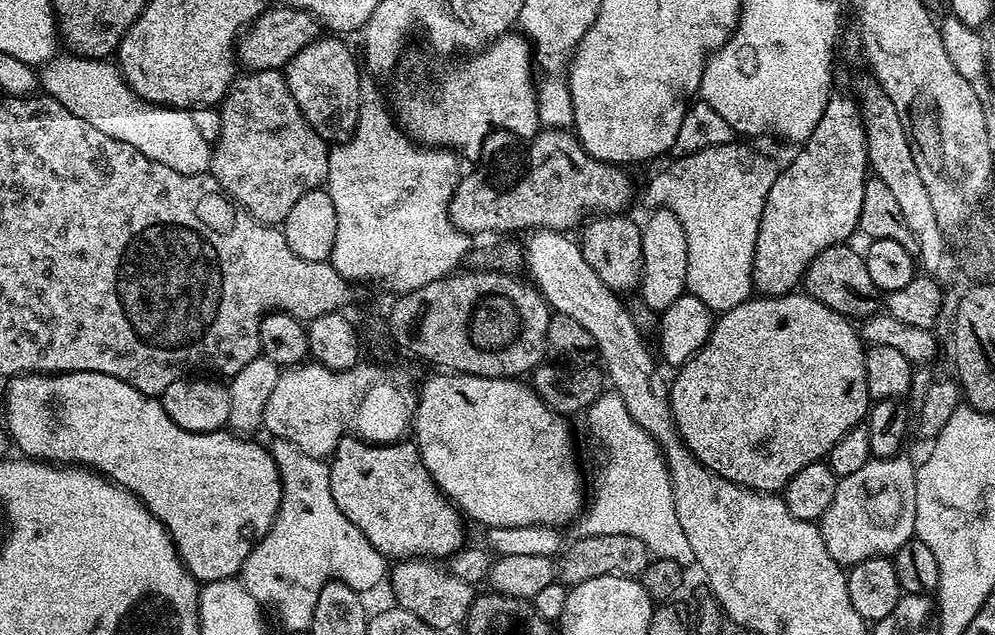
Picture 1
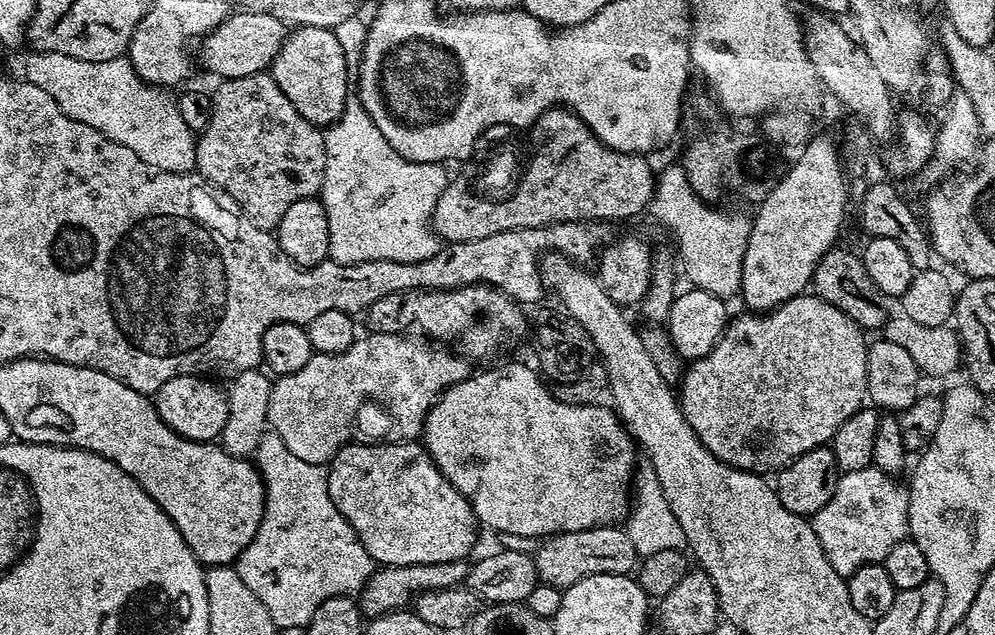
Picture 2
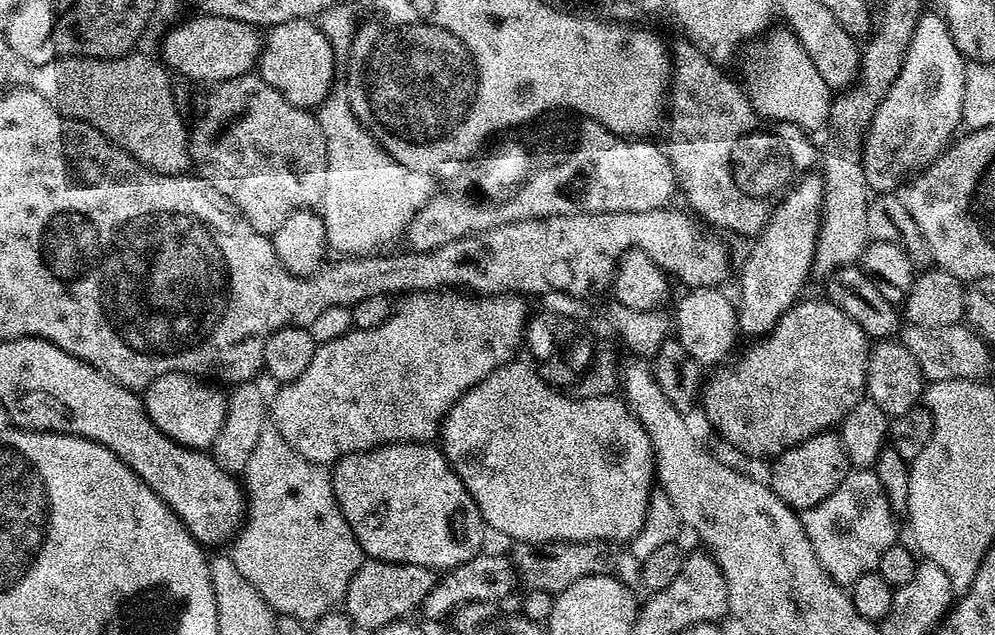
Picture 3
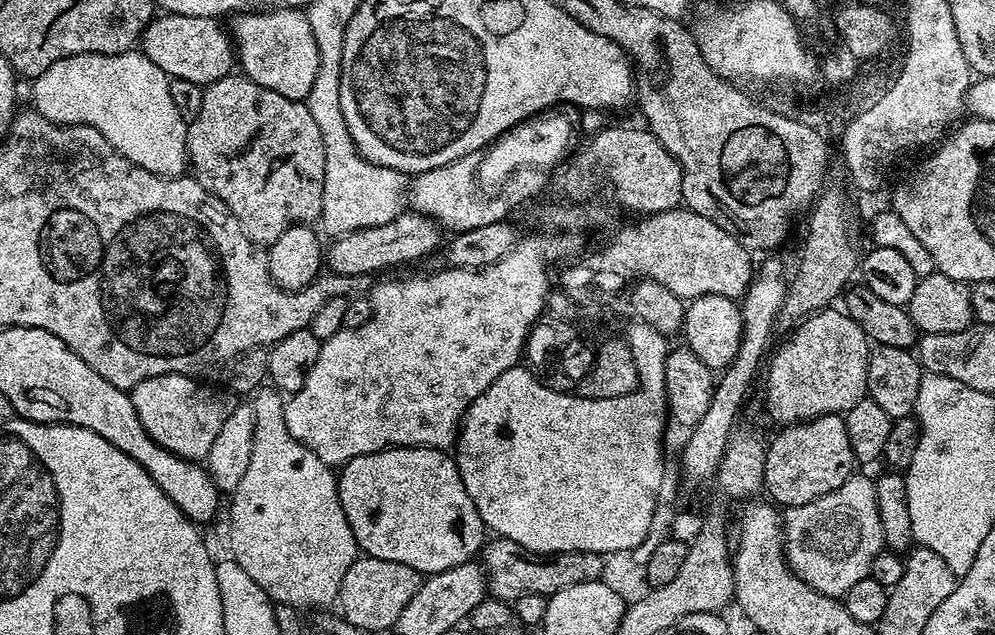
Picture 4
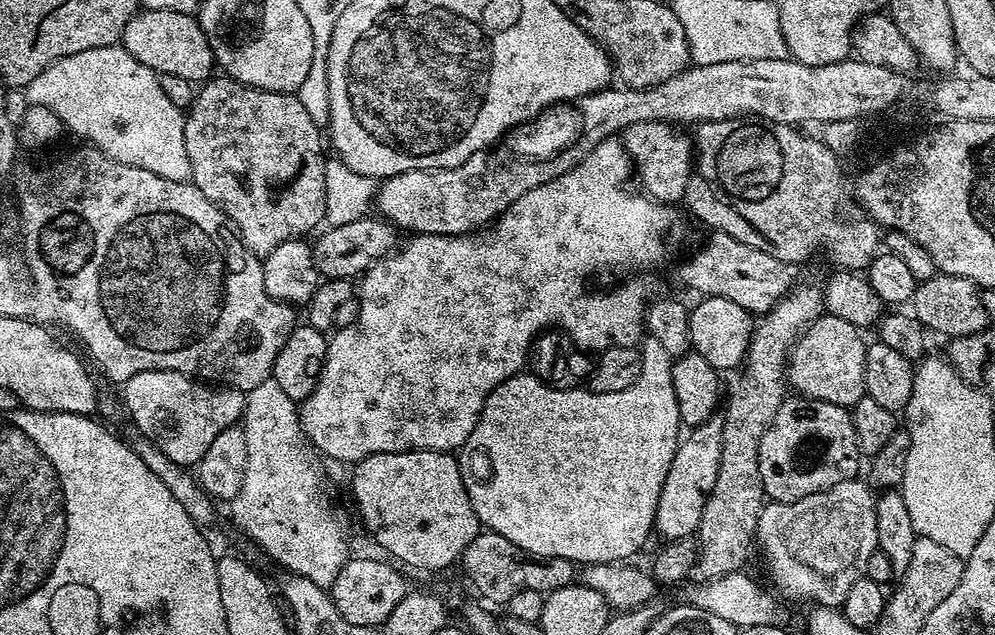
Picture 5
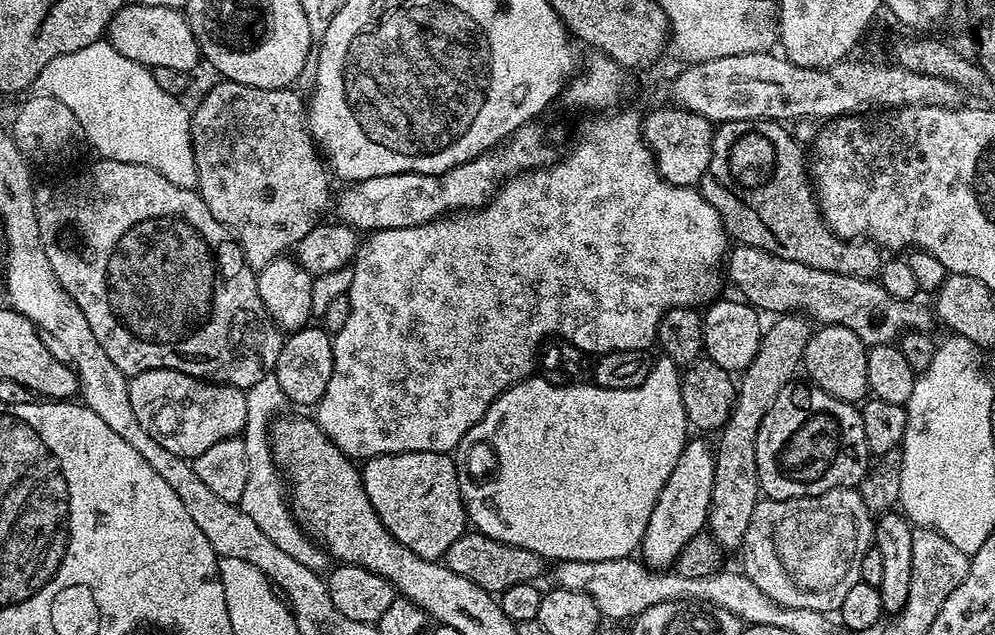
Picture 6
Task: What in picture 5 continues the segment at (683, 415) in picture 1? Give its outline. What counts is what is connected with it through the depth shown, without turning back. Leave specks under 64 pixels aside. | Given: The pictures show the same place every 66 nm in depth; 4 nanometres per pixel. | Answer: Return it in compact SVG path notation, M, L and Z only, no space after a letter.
M822 315L814 321L802 334L802 338L794 346L792 356L788 360L787 383L792 384L799 395L809 400L834 402L838 406L851 409L866 394L864 379L866 378L866 340L863 340L861 329L837 316Z

